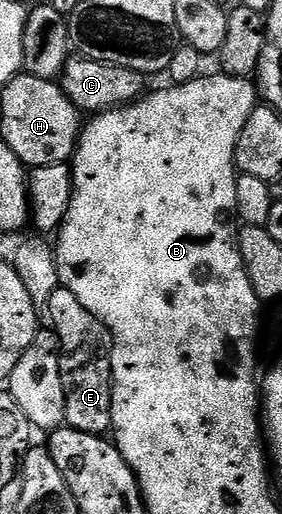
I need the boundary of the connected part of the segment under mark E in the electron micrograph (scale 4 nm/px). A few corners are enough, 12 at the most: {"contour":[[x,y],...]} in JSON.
{"contour":[[60,285],[45,306],[59,339],[65,423],[106,436],[111,330]]}

